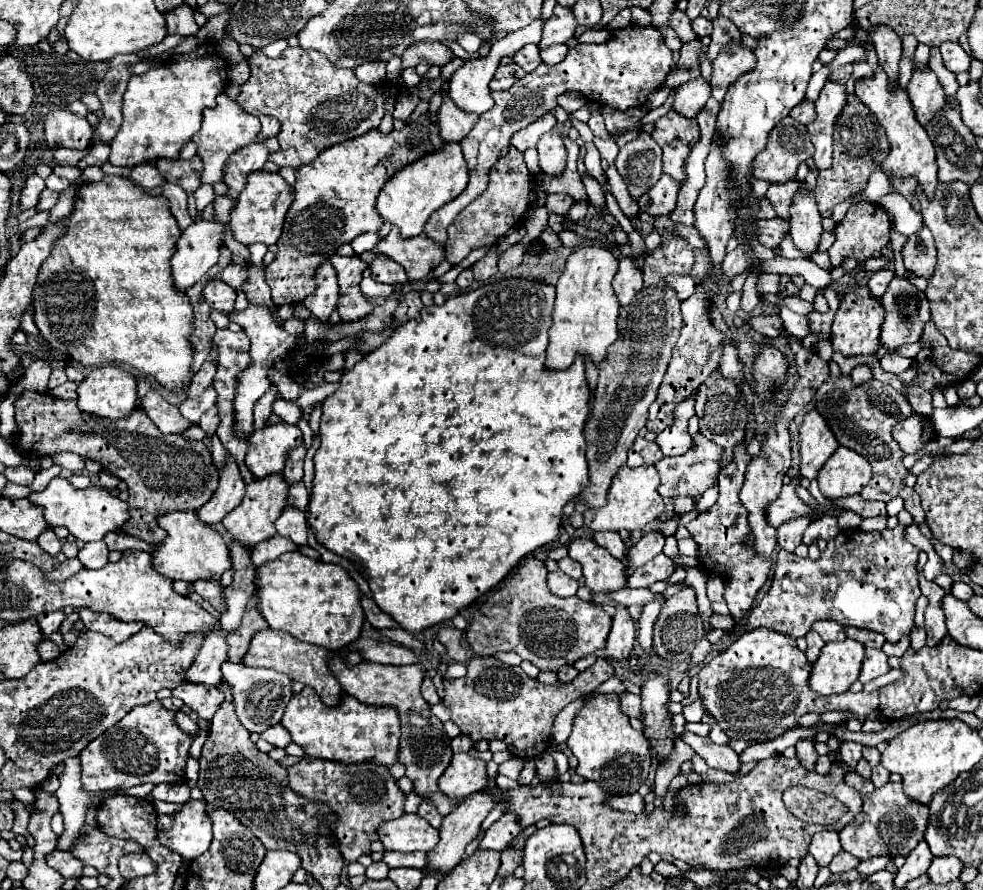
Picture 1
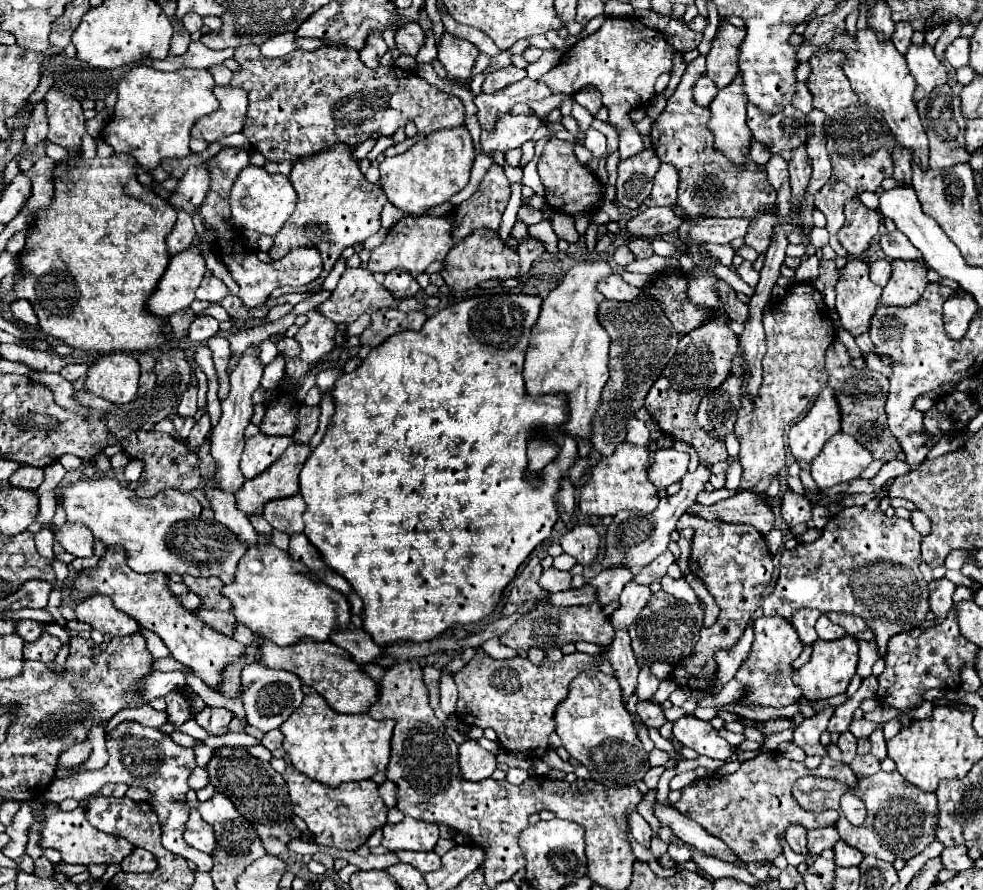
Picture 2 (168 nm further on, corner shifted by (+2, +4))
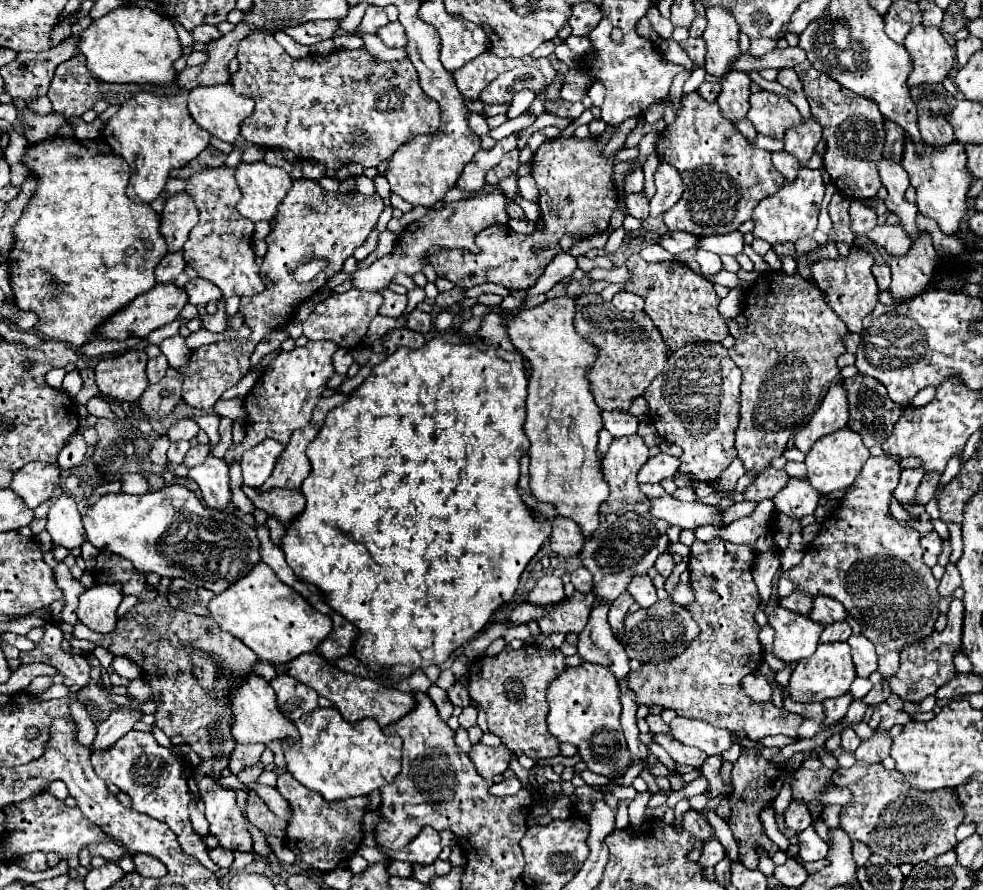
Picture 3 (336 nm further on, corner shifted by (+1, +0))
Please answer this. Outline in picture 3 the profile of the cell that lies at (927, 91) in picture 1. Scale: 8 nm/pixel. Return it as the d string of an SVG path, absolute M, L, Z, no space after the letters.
M914 27L904 41L914 63L908 77L908 85L940 83L954 67L954 49L946 43L938 27Z

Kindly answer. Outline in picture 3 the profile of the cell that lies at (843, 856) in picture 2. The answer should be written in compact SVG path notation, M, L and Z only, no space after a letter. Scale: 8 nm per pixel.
M854 841L854 843L852 843L852 855L854 855L856 865L858 865L858 867L862 867L862 865L868 861L868 857L870 857L872 853L870 853L870 849L868 849L866 845L862 845L862 843Z

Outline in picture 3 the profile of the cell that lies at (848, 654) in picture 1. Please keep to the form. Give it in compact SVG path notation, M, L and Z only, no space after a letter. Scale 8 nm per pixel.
M820 643L812 657L796 663L796 667L790 675L790 695L794 701L800 701L800 703L840 697L840 695L848 693L854 679L856 679L856 669L852 663L850 645L848 643Z

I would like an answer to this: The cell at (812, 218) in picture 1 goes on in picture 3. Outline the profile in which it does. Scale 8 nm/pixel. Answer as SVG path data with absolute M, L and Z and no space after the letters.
M810 117L810 119L804 119L802 125L798 125L798 129L786 131L784 149L792 153L800 161L800 165L804 165L814 153L814 147L818 145L820 139L822 139L822 125L818 125L818 121Z

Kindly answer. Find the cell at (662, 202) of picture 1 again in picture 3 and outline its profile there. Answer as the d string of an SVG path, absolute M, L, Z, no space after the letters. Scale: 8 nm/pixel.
M662 161L654 173L654 181L656 181L656 195L650 201L650 217L662 215L666 209L670 209L672 205L676 205L676 201L680 199L684 187L680 181L680 173L674 169L674 165Z

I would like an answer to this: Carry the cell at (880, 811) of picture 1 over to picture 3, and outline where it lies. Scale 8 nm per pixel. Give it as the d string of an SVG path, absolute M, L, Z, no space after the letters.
M856 761L850 769L834 771L834 785L848 787L852 793L852 801L842 807L840 827L850 835L852 841L860 841L870 847L872 853L886 857L894 865L902 863L920 863L934 859L956 847L956 827L962 823L962 807L954 797L954 789L936 789L936 791L920 791L914 789L898 771L886 771L882 763L864 763Z

